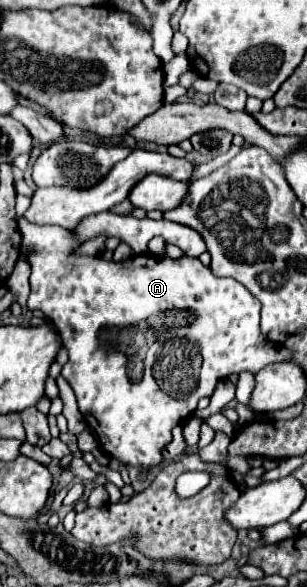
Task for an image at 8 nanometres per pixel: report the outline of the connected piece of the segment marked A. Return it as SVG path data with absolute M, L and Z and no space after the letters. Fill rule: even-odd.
M19 217L19 229L23 235L23 245L31 245L35 247L35 253L29 257L31 263L31 275L29 278L30 294L27 300L27 307L30 311L41 310L45 315L49 315L53 319L53 323L59 329L59 335L69 351L69 361L63 365L63 377L69 381L69 385L75 391L77 397L77 405L79 405L79 413L83 415L87 427L91 427L99 439L99 445L111 455L111 459L117 459L125 465L137 467L137 469L151 469L161 465L163 461L163 449L171 443L171 429L175 425L181 425L187 417L193 415L193 411L197 409L197 401L201 397L211 397L215 385L225 379L231 373L239 373L243 369L251 369L253 373L257 373L259 369L263 369L269 363L275 361L287 361L291 355L289 351L282 345L277 345L269 341L261 329L259 329L259 311L261 311L261 303L235 279L231 277L215 277L211 273L209 267L203 267L199 259L191 259L191 257L179 257L179 259L169 259L169 257L159 257L159 255L133 255L125 261L105 261L101 255L89 257L75 257L73 249L77 247L77 241L73 239L69 229L63 227L55 227L55 225L37 225L27 221L25 217ZM197 363L207 363L207 365L217 365L217 371L205 371L205 369L195 369Z

